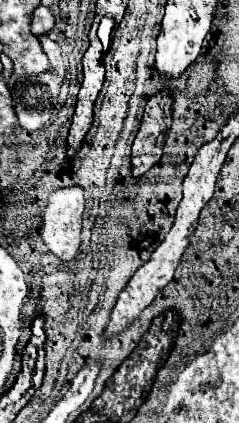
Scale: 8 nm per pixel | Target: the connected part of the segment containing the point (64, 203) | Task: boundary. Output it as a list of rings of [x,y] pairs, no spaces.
[[[63,187],[57,189],[45,207],[41,237],[51,253],[59,259],[69,261],[77,255],[81,243],[81,221],[83,221],[83,189]]]

